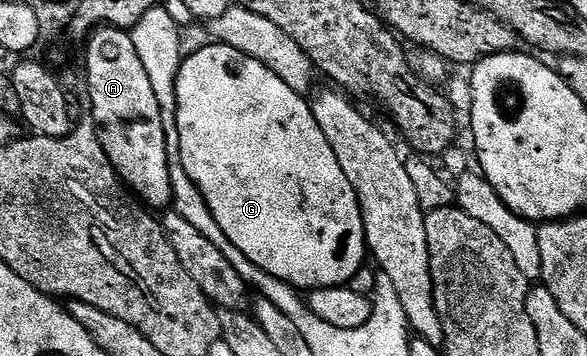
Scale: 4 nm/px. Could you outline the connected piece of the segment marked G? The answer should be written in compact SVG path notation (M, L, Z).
M224 47L213 48L217 49L197 49L190 57L188 54L182 60L181 70L177 76L177 126L183 168L187 170L187 175L191 175L195 187L199 187L203 199L207 199L207 207L211 207L219 227L223 227L223 235L227 235L233 246L243 251L243 255L247 255L247 259L255 263L255 267L267 271L267 275L293 286L298 291L348 285L351 277L367 261L363 215L355 191L347 175L343 175L343 167L339 167L339 159L335 159L335 155L329 151L327 139L321 136L319 123L315 123L312 112L307 111L306 98L291 91L287 83L279 79L279 75L266 71L255 59L243 55L243 51Z

